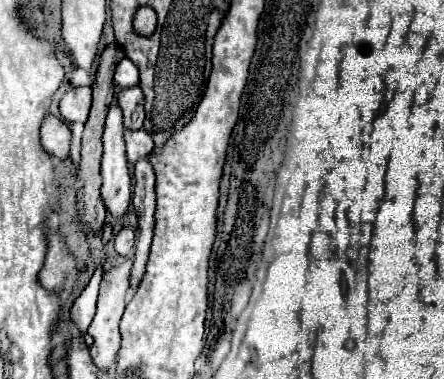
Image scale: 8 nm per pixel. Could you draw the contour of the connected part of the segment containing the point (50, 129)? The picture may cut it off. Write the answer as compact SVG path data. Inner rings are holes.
M49 114L41 126L41 144L45 146L45 150L59 160L67 160L71 158L71 140L73 136L69 126Z

